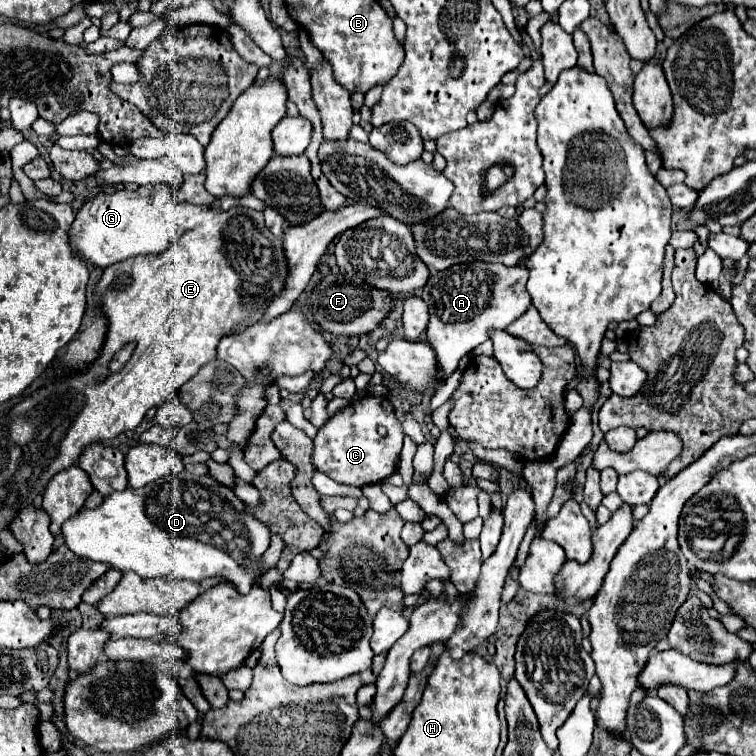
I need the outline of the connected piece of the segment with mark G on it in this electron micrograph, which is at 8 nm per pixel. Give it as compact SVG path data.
M144 185L136 191L123 189L112 195L98 193L76 213L70 229L72 249L102 269L124 261L126 257L164 251L168 247L168 235L164 229L162 209L172 197L174 191L168 185Z

